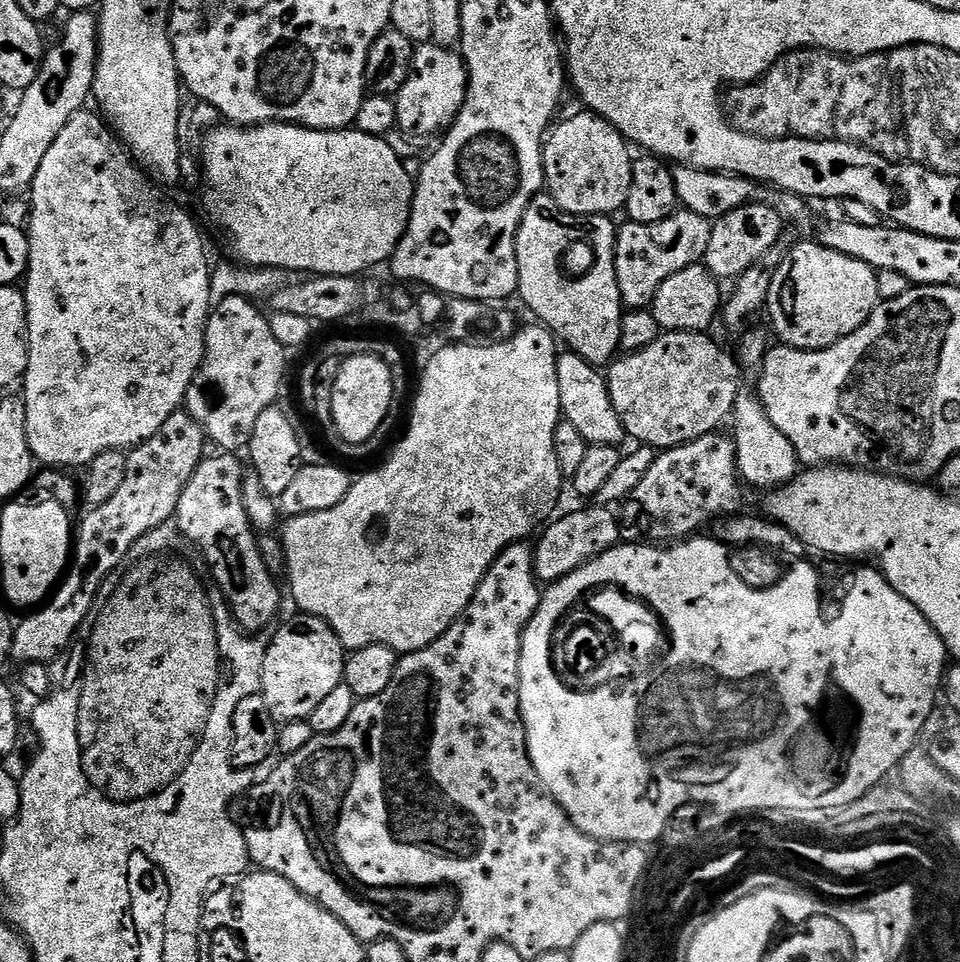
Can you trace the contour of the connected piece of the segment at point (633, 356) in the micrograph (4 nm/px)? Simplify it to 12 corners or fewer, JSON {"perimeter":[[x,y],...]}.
{"perimeter":[[664,332],[607,365],[610,402],[653,450],[713,435],[741,395],[733,353]]}

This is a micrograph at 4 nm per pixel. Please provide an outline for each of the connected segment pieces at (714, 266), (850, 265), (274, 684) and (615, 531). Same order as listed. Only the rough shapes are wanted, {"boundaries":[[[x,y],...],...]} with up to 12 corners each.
{"boundaries":[[[771,203],[713,223],[702,263],[735,281],[782,237]],[[789,247],[766,305],[781,345],[816,352],[876,309],[877,269]],[[326,621],[267,641],[260,692],[277,725],[307,720],[344,679]],[[611,507],[553,519],[536,578],[555,582],[621,543]]]}

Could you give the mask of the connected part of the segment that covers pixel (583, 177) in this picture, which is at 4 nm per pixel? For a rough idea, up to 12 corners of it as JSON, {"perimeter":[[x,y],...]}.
{"perimeter":[[587,110],[544,141],[547,195],[575,216],[628,203],[634,152]]}

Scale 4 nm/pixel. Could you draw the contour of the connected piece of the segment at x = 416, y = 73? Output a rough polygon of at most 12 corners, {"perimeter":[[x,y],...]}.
{"perimeter":[[415,45],[394,97],[396,128],[432,136],[468,94],[463,55]]}

